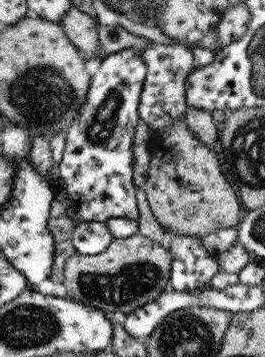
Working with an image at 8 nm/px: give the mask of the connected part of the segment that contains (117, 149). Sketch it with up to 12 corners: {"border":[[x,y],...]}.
{"border":[[140,50],[100,60],[65,130],[58,188],[80,221],[138,224]]}

